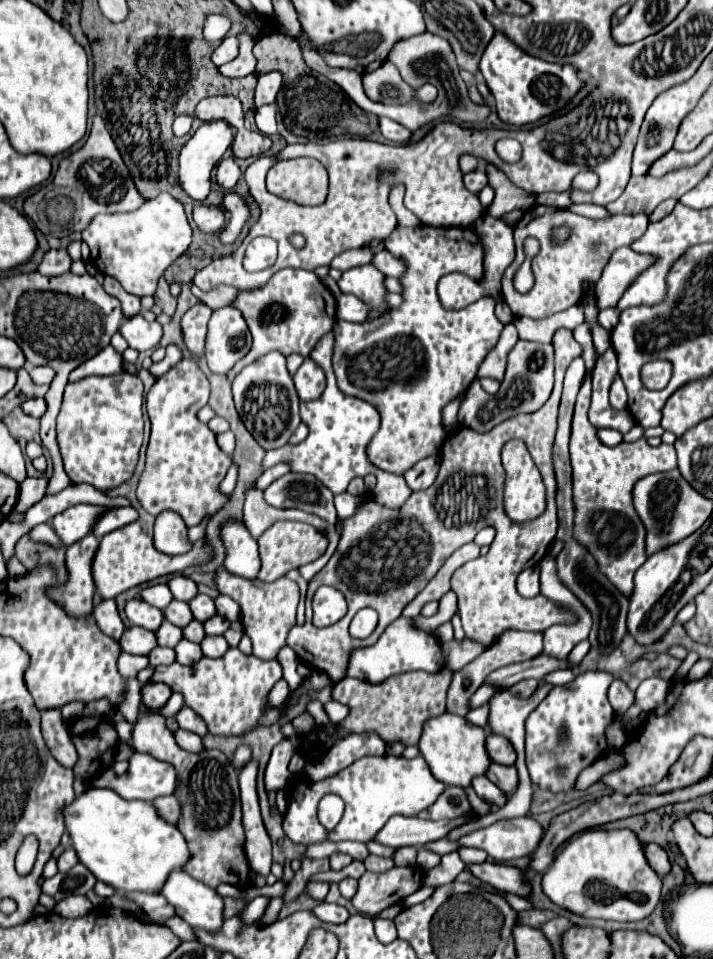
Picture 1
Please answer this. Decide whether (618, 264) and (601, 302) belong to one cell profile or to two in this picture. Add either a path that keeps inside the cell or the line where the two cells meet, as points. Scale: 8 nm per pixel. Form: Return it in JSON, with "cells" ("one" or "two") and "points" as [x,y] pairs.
{"cells":"one","points":[[609,283]]}

